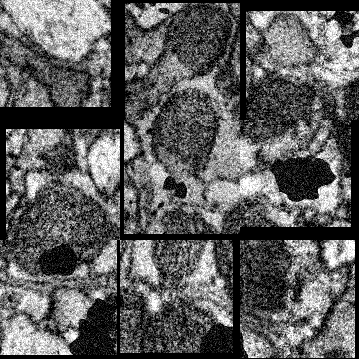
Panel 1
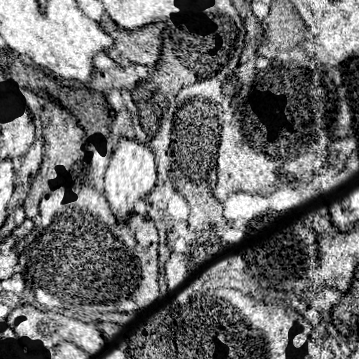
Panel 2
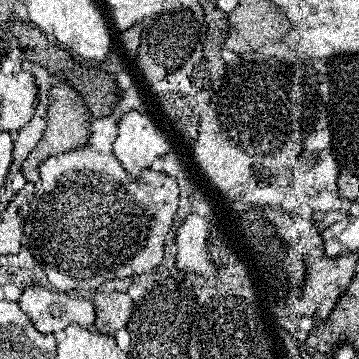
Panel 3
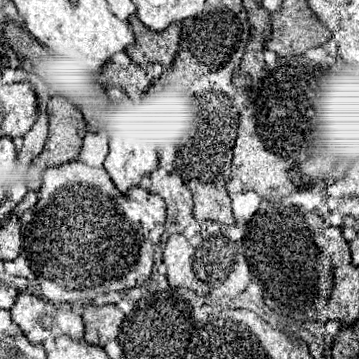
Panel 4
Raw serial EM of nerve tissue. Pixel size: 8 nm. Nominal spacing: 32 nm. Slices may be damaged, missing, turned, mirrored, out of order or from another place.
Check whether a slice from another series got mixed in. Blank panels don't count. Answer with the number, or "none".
none

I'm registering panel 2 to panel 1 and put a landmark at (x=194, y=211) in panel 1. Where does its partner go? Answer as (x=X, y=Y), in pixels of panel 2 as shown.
(x=215, y=233)

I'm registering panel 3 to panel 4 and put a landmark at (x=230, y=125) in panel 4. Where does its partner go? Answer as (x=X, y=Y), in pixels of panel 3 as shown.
(x=190, y=125)

